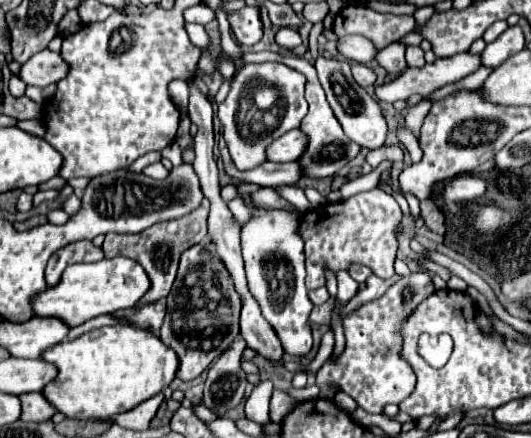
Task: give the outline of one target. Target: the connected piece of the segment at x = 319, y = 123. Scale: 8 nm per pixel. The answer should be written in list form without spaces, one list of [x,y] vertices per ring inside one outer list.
[[[246,51],[242,53],[242,61],[244,63],[262,63],[262,61],[277,61],[282,62],[296,71],[300,71],[304,77],[306,77],[306,101],[310,105],[308,109],[308,115],[304,117],[300,129],[306,131],[308,139],[310,139],[310,147],[306,149],[306,155],[302,155],[302,165],[306,167],[306,177],[332,177],[336,175],[338,171],[342,171],[358,153],[360,153],[360,145],[356,145],[354,141],[346,139],[338,119],[334,117],[328,101],[326,101],[326,95],[324,95],[324,89],[318,81],[318,75],[316,75],[316,69],[303,57],[298,56],[282,56],[280,53],[272,53],[272,51]]]

